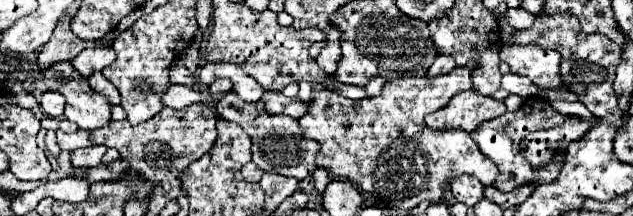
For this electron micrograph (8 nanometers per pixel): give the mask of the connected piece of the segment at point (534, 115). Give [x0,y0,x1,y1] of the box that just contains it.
[470,97,570,191]

